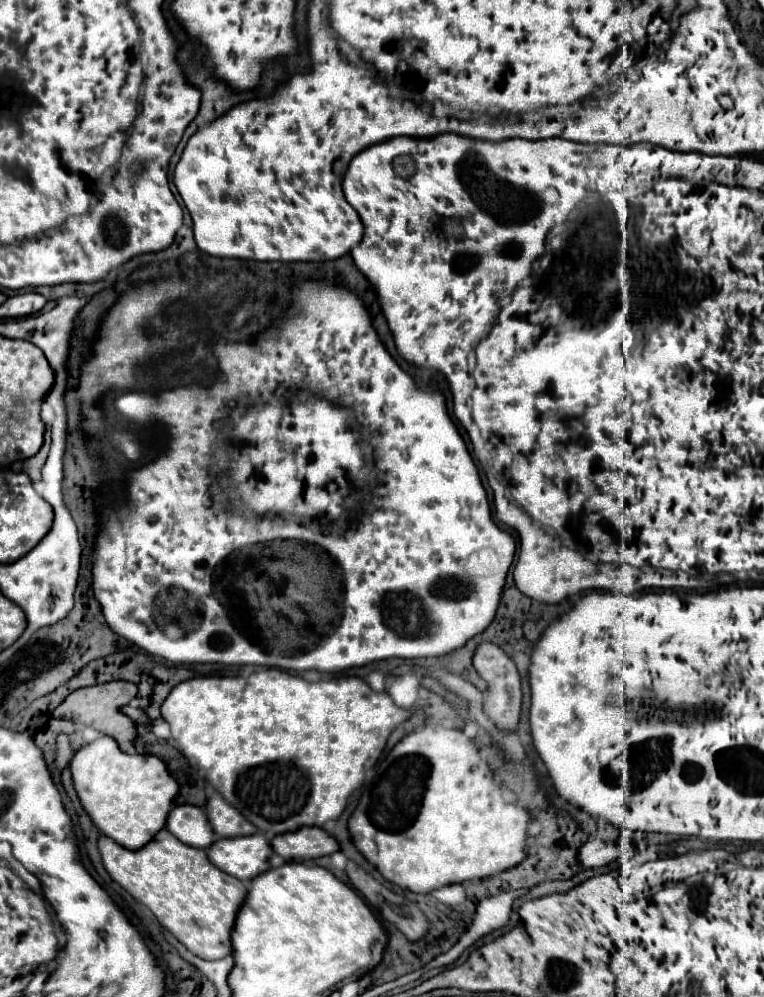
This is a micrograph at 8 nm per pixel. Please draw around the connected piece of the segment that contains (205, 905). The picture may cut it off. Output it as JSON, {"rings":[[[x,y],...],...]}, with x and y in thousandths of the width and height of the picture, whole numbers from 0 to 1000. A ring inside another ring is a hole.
{"rings":[[[211,831],[187,852],[169,854],[143,840],[130,842],[130,854],[143,878],[179,904],[192,908],[253,958],[281,964],[305,956],[302,936],[308,920],[323,900],[318,884],[284,872],[268,852],[247,850]]]}

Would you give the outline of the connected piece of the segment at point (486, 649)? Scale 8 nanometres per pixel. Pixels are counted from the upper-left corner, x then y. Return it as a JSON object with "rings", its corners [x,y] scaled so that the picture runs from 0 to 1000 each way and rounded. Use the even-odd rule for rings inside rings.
{"rings":[[[632,643],[619,657],[619,667],[624,675],[637,683],[640,691],[635,695],[635,715],[648,723],[648,727],[658,733],[674,733],[679,723],[679,711],[682,711],[682,681],[677,675],[677,669],[671,661],[651,647]]]}

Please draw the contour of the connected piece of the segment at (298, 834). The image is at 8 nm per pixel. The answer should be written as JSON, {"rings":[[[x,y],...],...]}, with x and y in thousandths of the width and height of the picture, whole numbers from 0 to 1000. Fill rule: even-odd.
{"rings":[[[394,829],[389,834],[363,838],[355,844],[355,848],[360,856],[368,858],[373,864],[415,862],[446,852],[441,842],[428,834],[423,834],[420,829]]]}

